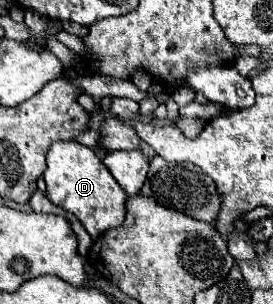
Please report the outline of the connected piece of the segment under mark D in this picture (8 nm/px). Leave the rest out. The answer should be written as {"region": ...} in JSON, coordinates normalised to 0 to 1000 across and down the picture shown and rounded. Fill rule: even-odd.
{"region":[[[216,464],[187,477],[187,490],[172,497],[172,556],[158,582],[179,655],[209,681],[267,701],[319,753],[333,786],[355,786],[392,753],[414,753],[436,734],[451,734],[465,641],[451,635],[443,609],[407,582],[407,569],[341,490],[282,464]]]}

